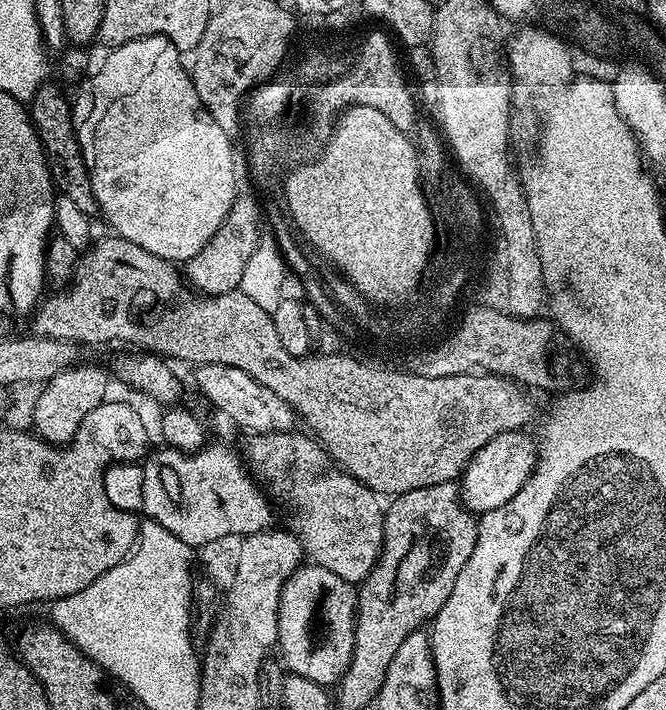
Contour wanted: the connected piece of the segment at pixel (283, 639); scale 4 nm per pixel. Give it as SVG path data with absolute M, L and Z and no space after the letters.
M311 562L285 580L278 602L278 656L291 675L325 686L340 683L354 650L356 594L357 589L338 574Z

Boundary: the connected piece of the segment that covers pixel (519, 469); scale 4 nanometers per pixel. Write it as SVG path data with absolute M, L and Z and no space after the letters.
M513 430L498 434L494 438L490 438L490 442L486 442L486 446L482 446L482 450L478 450L474 454L474 458L470 458L458 484L460 503L469 512L483 514L494 510L498 506L510 502L510 498L514 498L514 494L518 494L518 490L522 490L522 486L534 471L538 455L533 437L531 440L526 433L527 431L524 430Z

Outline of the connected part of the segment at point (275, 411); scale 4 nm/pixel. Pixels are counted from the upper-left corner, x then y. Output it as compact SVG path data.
M202 364L195 369L196 384L205 398L217 409L221 416L227 416L233 425L245 428L245 433L290 432L297 427L298 413L292 409L274 390L262 386L246 370L238 370L234 366L221 364Z

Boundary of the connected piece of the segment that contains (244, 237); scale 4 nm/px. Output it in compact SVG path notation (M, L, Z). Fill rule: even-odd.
M237 195L236 200L230 206L230 214L226 214L226 218L220 229L214 234L214 238L210 238L210 242L206 242L206 246L202 246L202 250L198 250L198 254L194 254L194 258L183 261L183 279L197 293L217 296L239 289L242 274L245 273L246 262L249 261L262 237L262 231L260 231L260 224L262 228L262 204L255 195L253 196Z

